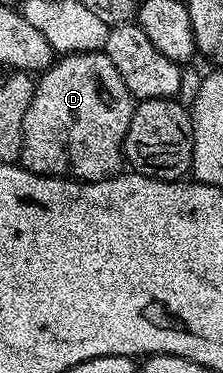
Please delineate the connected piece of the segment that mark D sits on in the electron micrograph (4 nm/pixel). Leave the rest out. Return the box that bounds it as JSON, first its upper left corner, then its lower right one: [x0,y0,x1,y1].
[20,50,134,183]

